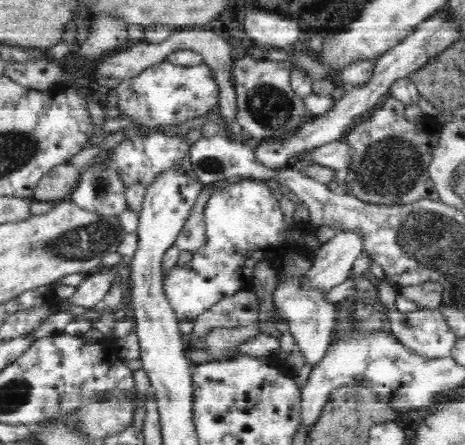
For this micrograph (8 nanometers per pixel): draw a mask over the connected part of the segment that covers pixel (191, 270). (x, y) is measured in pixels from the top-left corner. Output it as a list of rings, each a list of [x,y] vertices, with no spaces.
[[[242,179],[235,183],[222,183],[210,195],[203,210],[203,219],[206,229],[206,244],[196,250],[189,263],[183,266],[176,265],[163,277],[164,295],[168,299],[170,306],[174,309],[174,314],[178,320],[194,320],[216,302],[220,302],[224,296],[232,296],[244,288],[252,289],[254,278],[254,267],[261,260],[273,263],[277,269],[279,263],[283,264],[283,258],[290,253],[302,253],[304,255],[316,255],[317,247],[314,251],[309,249],[304,241],[304,236],[310,230],[310,224],[305,222],[295,222],[289,227],[284,225],[282,211],[280,211],[279,201],[273,196],[272,189],[256,179]]]

